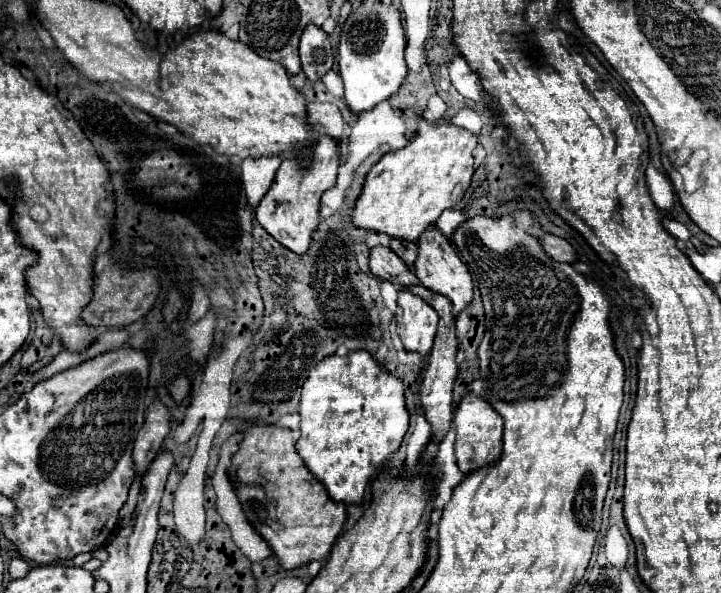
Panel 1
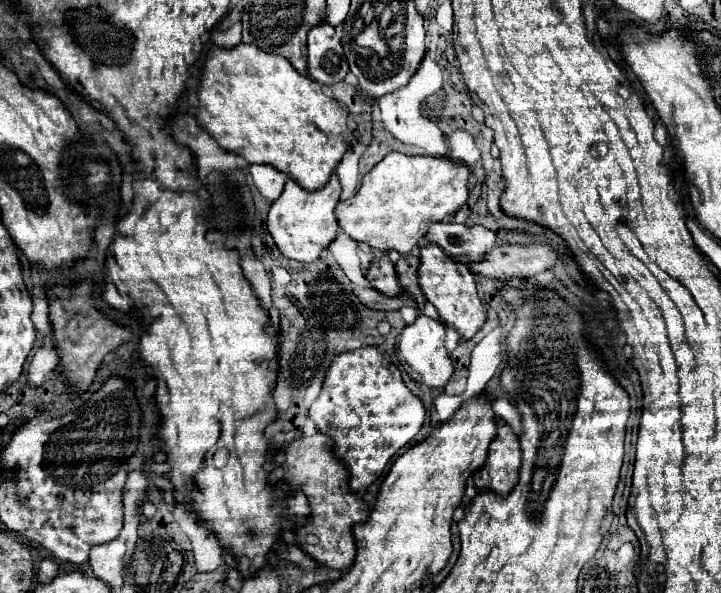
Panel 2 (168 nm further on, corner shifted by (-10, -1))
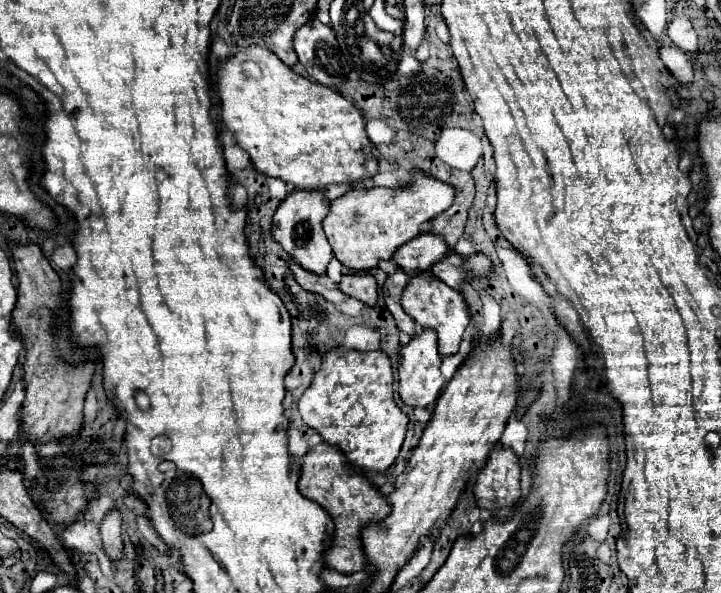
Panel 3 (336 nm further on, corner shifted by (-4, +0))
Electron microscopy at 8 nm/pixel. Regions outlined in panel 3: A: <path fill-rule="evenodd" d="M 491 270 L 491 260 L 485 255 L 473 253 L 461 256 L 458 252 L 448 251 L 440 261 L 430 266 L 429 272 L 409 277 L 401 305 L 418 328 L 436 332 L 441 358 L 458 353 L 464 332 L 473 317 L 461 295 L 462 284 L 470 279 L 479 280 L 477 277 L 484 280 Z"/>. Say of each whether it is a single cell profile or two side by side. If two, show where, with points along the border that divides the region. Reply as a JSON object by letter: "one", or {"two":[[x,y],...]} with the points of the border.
{"A":{"two":[[429,271],[436,279],[459,290]]}}

